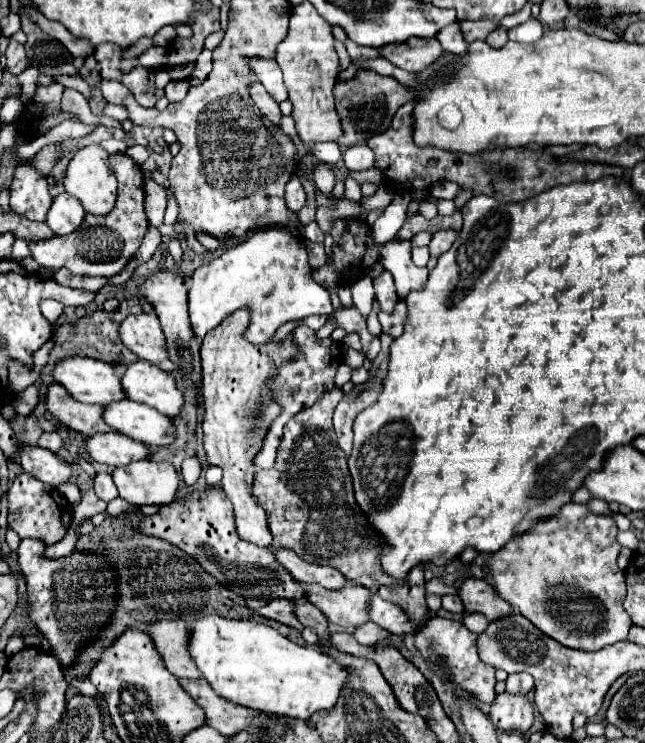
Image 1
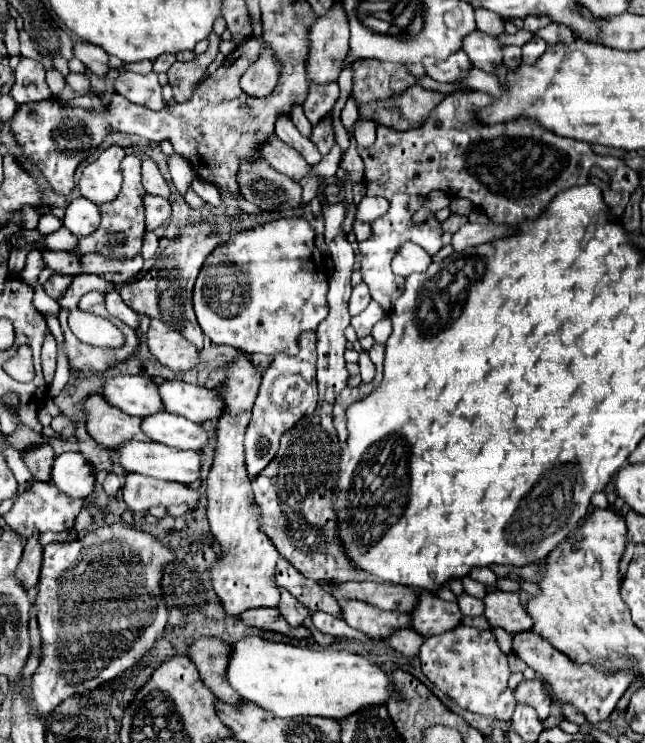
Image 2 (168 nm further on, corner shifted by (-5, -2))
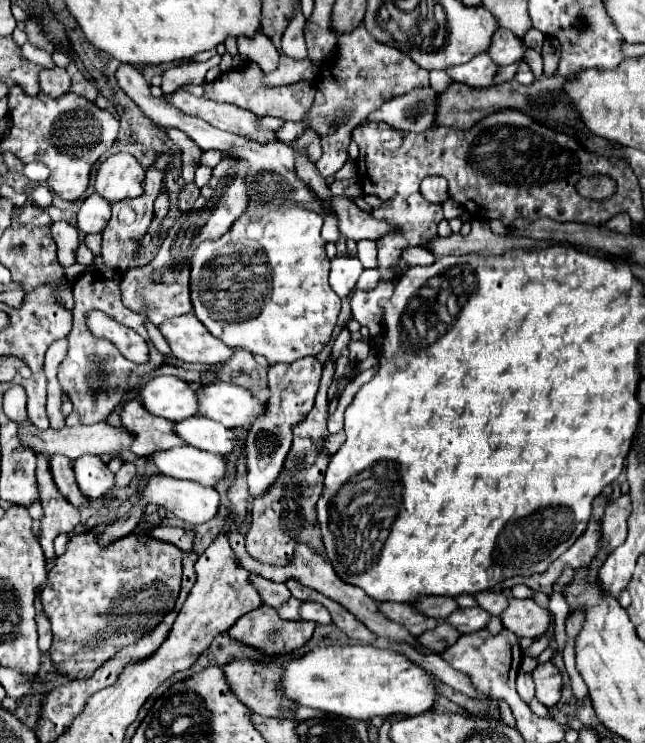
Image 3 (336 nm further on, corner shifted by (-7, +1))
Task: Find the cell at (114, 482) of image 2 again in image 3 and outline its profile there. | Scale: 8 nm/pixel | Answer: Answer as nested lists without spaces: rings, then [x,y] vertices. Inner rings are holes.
[[[123,463],[123,467],[121,467],[119,473],[115,475],[117,487],[127,487],[135,477],[137,477],[137,467],[135,467],[133,463]]]

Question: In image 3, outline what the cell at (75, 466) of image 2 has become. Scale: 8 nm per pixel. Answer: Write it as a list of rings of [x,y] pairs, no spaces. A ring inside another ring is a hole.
[[[83,455],[75,461],[75,477],[79,489],[89,499],[107,497],[115,489],[115,475],[109,471],[107,463],[101,457]]]

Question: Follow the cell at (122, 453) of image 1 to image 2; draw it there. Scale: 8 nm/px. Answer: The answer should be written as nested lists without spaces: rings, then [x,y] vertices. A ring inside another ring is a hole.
[[[127,440],[121,446],[117,446],[117,456],[119,456],[119,466],[127,472],[137,472],[143,476],[153,476],[161,480],[173,480],[181,484],[193,484],[195,480],[201,478],[201,456],[199,452],[193,450],[177,450],[165,444],[157,442],[137,442],[137,440]]]

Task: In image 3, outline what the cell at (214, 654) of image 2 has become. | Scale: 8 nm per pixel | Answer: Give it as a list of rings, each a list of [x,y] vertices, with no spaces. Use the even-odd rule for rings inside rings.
[[[233,661],[225,665],[223,671],[239,701],[243,701],[247,707],[253,707],[257,715],[287,717],[297,709],[297,703],[279,693],[279,667],[267,667],[263,663],[251,661]]]

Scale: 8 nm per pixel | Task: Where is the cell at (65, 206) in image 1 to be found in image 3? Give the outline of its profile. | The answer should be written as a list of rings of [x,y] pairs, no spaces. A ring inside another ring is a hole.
[[[93,193],[89,195],[77,215],[77,227],[83,233],[101,233],[107,225],[107,219],[111,217],[111,203],[103,199],[101,195]]]

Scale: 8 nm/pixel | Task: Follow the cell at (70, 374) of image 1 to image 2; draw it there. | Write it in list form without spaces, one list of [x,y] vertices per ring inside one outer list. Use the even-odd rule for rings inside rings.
[[[109,376],[105,378],[99,394],[111,406],[117,406],[131,416],[145,418],[157,410],[163,410],[161,400],[157,398],[157,386],[149,376]]]

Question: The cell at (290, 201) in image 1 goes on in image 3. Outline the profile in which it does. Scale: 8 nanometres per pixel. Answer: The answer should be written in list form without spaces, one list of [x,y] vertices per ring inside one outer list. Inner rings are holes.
[[[363,25],[353,33],[337,39],[335,57],[325,63],[317,75],[315,99],[307,111],[307,127],[321,135],[323,155],[315,163],[325,179],[333,177],[349,159],[347,147],[351,143],[351,131],[367,121],[369,113],[379,109],[387,99],[403,95],[417,87],[429,85],[429,71],[421,69],[411,57],[395,47],[375,41]]]

